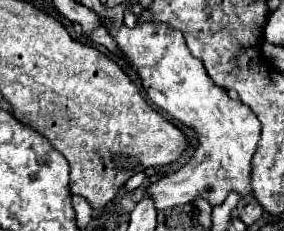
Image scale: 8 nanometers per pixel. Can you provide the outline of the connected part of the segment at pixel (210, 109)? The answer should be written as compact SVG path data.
M110 21L106 29L122 57L140 75L148 99L172 119L192 127L198 135L198 147L182 169L134 191L120 189L120 199L114 199L106 211L130 213L144 197L150 197L156 209L168 209L190 203L198 195L210 201L210 205L220 205L230 191L238 191L242 197L252 193L250 159L260 139L260 123L244 103L232 101L224 89L214 85L202 63L188 51L182 31L168 23L136 23L134 27L126 27L124 23L114 25Z

